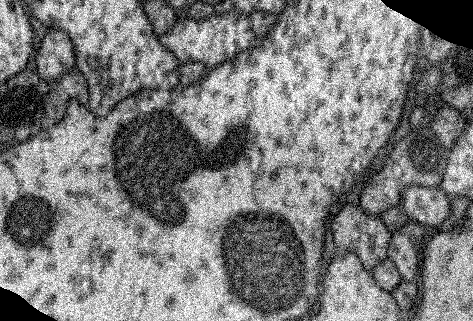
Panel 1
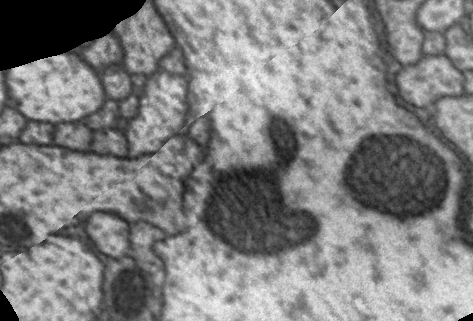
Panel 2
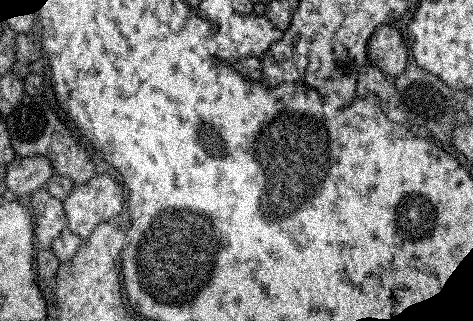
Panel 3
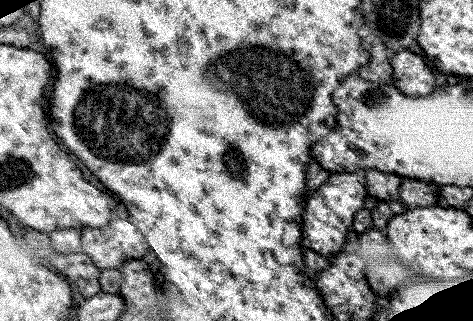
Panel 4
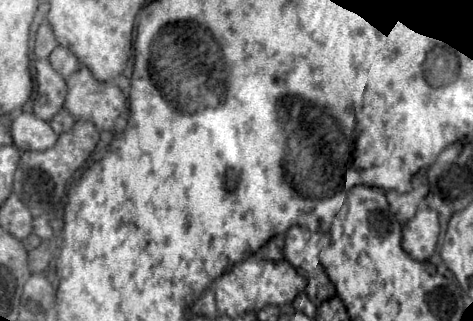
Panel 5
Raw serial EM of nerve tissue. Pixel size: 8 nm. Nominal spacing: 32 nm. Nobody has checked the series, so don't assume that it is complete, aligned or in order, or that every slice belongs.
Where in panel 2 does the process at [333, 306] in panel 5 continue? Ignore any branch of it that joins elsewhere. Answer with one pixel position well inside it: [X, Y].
[75, 136]

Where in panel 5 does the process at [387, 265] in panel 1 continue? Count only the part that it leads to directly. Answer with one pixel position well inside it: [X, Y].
[62, 61]

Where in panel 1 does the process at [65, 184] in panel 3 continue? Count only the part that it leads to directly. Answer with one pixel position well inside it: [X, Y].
[394, 217]

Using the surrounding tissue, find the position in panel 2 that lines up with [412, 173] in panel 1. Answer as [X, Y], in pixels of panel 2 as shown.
[405, 4]

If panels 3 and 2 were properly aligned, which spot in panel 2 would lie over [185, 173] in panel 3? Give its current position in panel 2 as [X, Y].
[325, 135]

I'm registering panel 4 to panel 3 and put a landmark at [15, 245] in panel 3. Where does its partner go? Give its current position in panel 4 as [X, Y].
[37, 280]

